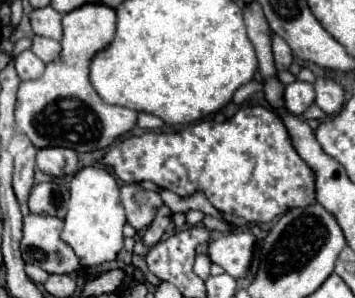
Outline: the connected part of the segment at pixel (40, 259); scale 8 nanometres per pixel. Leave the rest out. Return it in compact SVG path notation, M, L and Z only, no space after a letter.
M28 213L20 241L22 259L48 273L82 273L78 257L60 239L62 225L62 219Z

